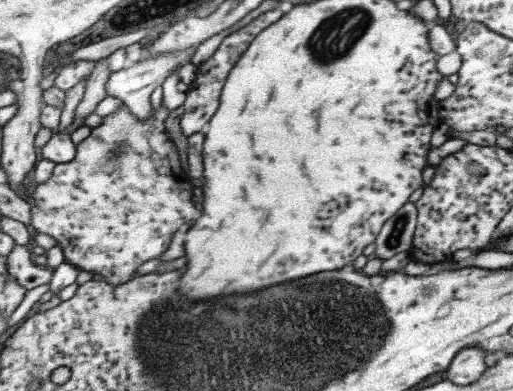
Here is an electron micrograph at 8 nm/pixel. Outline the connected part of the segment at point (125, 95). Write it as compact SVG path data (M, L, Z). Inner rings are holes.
M194 46L183 52L170 52L161 56L147 57L130 65L126 64L123 69L115 71L109 77L106 84L108 96L114 96L122 100L130 108L130 111L141 120L148 119L154 111L153 106L151 106L151 94L153 94L153 90L162 86L166 78L179 70L183 65L190 63L192 54L195 54L196 47Z

